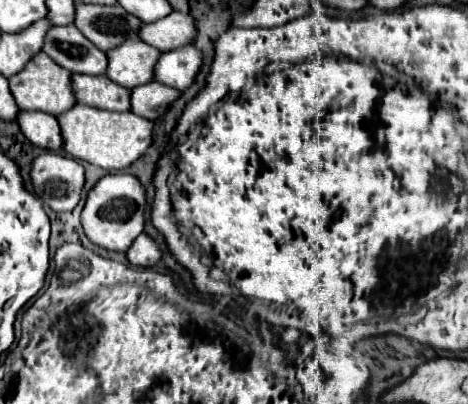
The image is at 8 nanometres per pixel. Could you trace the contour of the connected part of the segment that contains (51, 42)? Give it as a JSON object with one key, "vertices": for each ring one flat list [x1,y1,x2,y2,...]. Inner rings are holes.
{"vertices":[[73,24,53,26,45,36,43,52,67,70,93,76,105,74,107,54,97,50,97,46,93,46,93,42,89,42,89,38,85,38]]}

